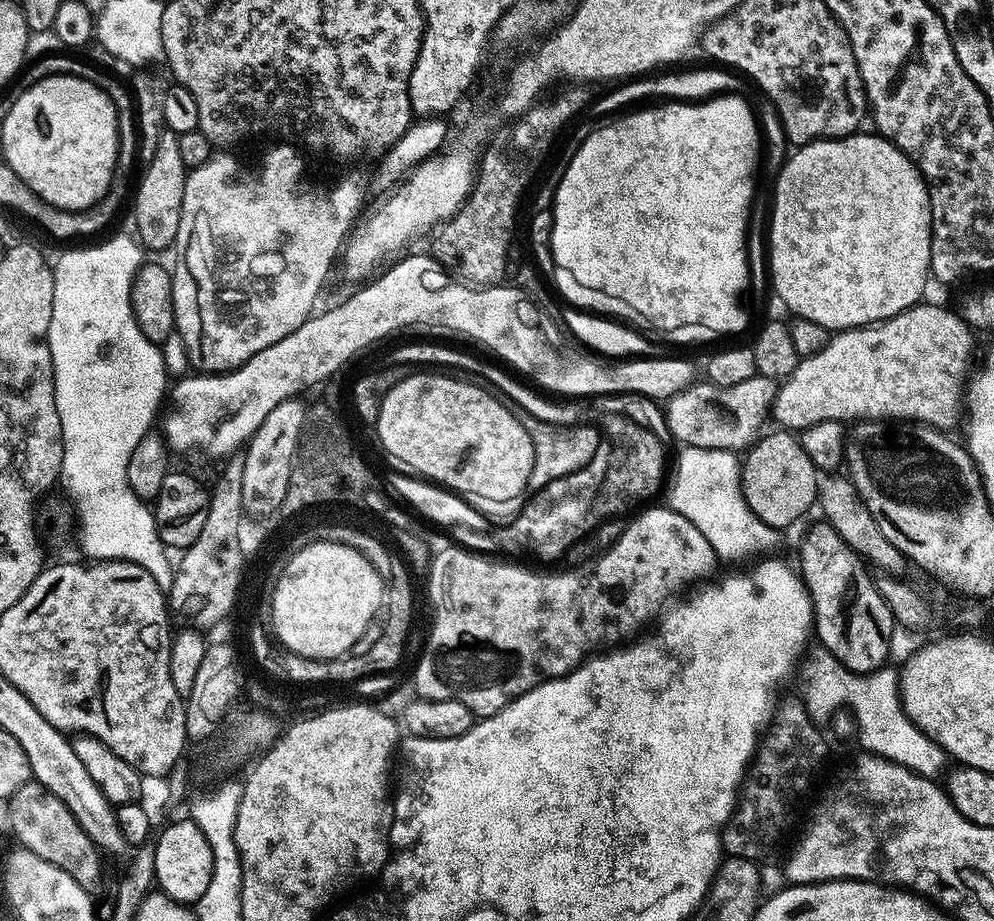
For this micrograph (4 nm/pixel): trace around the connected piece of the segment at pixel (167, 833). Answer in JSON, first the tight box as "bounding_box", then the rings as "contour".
{"bounding_box":[154,818,214,905],"contour":[[[184,818],[173,824],[165,823],[155,837],[154,847],[155,883],[159,891],[165,892],[178,904],[195,905],[202,894],[206,894],[206,886],[210,886],[210,874],[214,870],[214,854],[210,850],[210,842],[206,842],[206,834],[198,830],[191,818]]]}

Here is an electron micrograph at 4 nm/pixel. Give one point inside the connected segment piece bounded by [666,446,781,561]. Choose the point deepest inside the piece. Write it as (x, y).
(706, 490)

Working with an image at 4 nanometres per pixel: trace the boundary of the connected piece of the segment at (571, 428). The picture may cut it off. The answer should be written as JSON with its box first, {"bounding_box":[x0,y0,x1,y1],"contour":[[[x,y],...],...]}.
{"bounding_box":[504,400,602,492],"contour":[[[504,400],[504,411],[507,415],[518,418],[518,422],[522,422],[522,430],[530,434],[530,442],[534,446],[534,466],[530,466],[528,485],[532,492],[541,492],[543,488],[550,486],[550,482],[566,478],[586,467],[594,458],[602,439],[601,433],[599,431],[596,433],[588,422],[554,425],[542,421],[541,418],[534,418],[534,414],[522,410],[522,406],[518,406],[518,402],[513,400]]]}

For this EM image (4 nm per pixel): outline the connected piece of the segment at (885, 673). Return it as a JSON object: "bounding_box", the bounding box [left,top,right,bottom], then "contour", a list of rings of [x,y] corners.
{"bounding_box":[802,654,946,777],"contour":[[[820,654],[812,664],[802,703],[809,716],[817,722],[831,721],[836,711],[847,706],[855,715],[859,735],[864,735],[865,753],[892,760],[920,776],[939,777],[946,753],[908,717],[902,699],[901,677],[892,666],[879,668],[876,672],[852,672],[833,656]]]}

